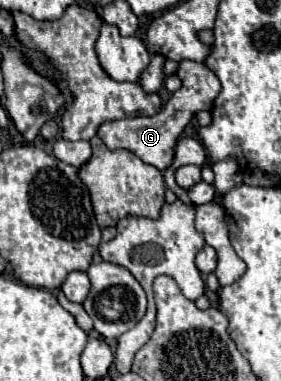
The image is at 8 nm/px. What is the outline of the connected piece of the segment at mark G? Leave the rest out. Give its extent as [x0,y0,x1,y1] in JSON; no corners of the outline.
[97,59,221,171]

